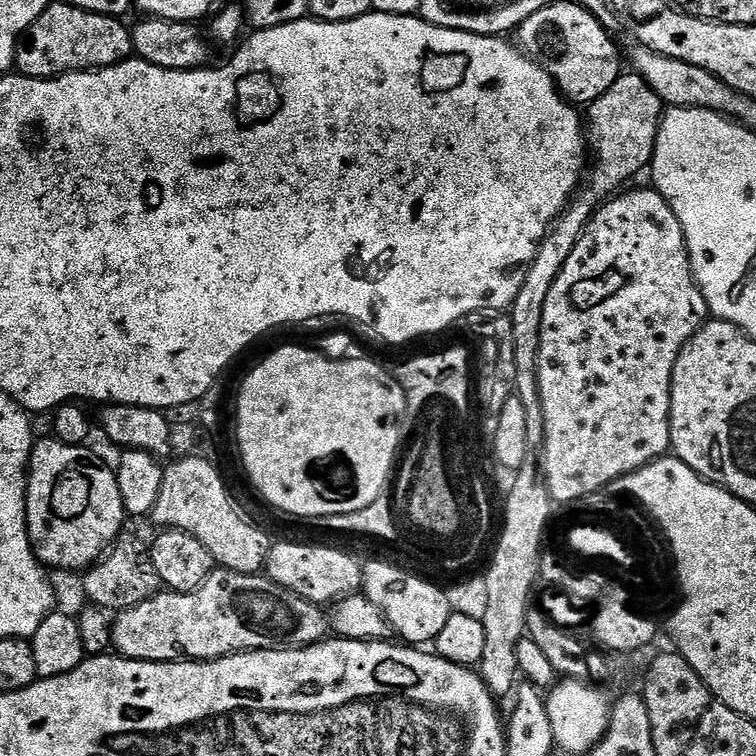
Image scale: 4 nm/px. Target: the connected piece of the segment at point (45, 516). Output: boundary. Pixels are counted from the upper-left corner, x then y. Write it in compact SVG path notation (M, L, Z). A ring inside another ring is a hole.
M37 439L28 462L28 537L45 569L69 568L79 573L105 555L121 535L126 513L115 471L107 468L88 446Z

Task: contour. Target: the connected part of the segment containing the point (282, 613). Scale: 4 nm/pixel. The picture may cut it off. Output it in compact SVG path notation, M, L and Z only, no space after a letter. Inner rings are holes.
M217 567L216 571L206 578L206 582L198 590L193 592L169 592L161 590L155 596L146 598L133 608L125 608L115 613L112 621L112 648L126 660L159 660L171 662L173 660L217 660L223 656L233 656L236 652L253 652L254 650L266 650L267 648L307 648L310 644L318 644L329 635L330 624L326 619L326 612L319 604L311 604L306 598L278 586L269 580L264 574L242 574L231 572L228 568Z

